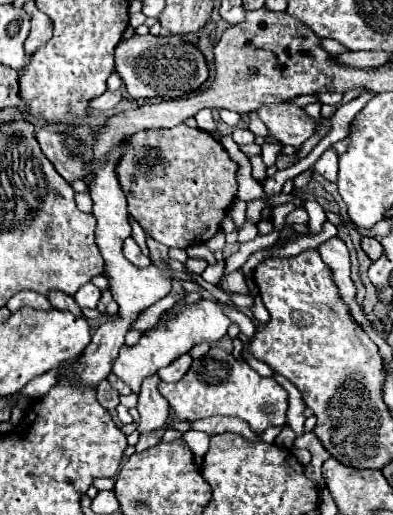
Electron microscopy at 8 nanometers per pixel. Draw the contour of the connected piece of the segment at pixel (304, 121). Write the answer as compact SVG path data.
M271 103L257 111L259 119L269 129L269 137L283 143L301 147L301 143L315 133L319 121L309 119L301 107L291 103Z

